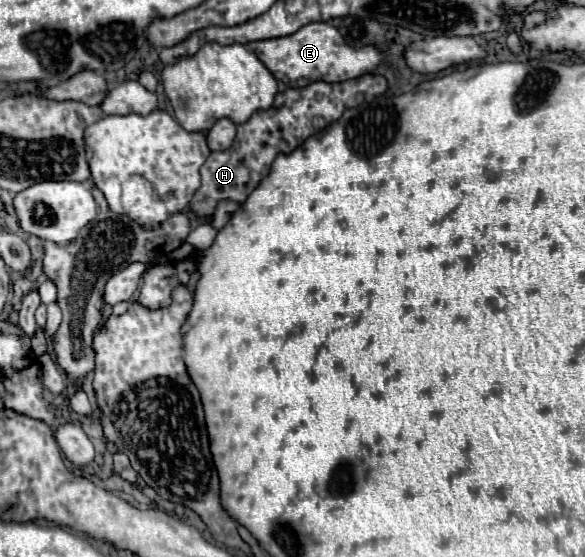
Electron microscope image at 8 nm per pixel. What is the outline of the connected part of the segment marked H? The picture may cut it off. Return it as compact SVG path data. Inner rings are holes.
M364 74L354 80L346 80L340 84L314 82L306 88L286 88L276 94L276 100L270 110L256 112L246 124L238 126L238 134L234 144L224 152L212 152L204 162L202 186L192 198L192 210L198 216L212 214L214 206L222 198L230 198L242 204L250 192L260 184L264 172L270 172L272 162L278 154L290 154L300 148L312 134L324 130L330 122L336 122L346 108L358 106L362 100L372 100L386 90L386 80L378 74Z

